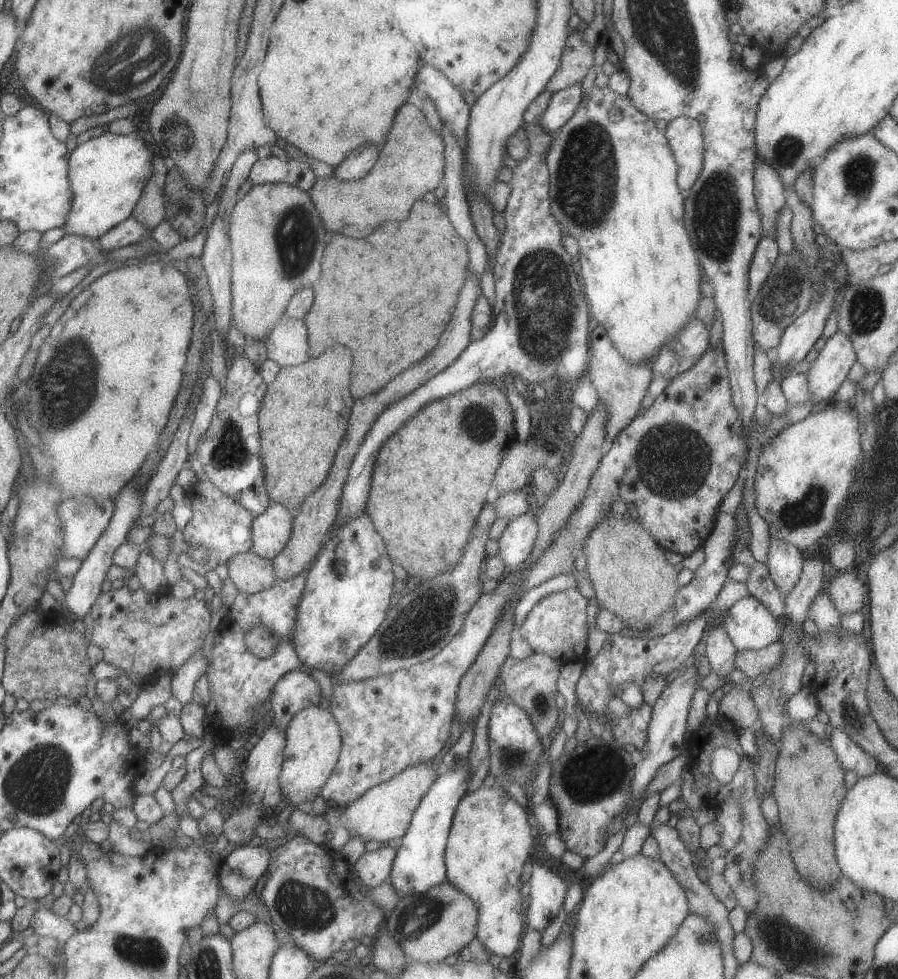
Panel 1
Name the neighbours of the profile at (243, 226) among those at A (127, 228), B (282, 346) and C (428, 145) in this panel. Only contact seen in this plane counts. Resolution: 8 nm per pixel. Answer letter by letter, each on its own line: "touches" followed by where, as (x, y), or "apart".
A: apart
B: touches (272, 327)
C: touches (317, 212)

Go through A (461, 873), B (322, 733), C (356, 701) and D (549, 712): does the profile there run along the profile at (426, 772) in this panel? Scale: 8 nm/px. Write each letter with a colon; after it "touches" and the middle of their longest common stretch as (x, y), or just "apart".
A: apart
B: apart
C: touches (386, 779)
D: apart

